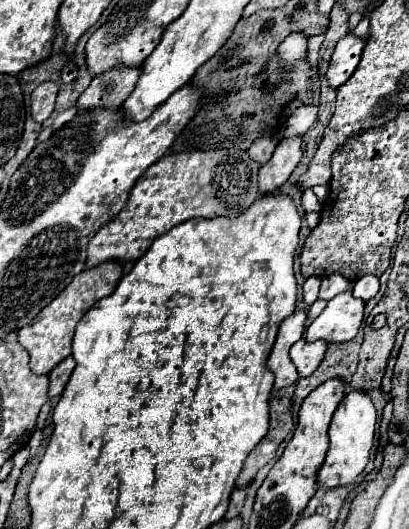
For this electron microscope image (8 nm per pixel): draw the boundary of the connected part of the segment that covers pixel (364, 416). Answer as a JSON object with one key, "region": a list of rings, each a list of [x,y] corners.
{"region":[[[348,389],[342,405],[336,409],[330,429],[328,429],[328,439],[330,439],[330,447],[326,453],[326,459],[322,463],[322,467],[316,473],[316,481],[320,487],[328,489],[336,489],[336,487],[344,487],[348,483],[352,483],[368,465],[370,461],[370,449],[374,443],[374,429],[376,429],[376,409],[370,401],[370,397],[366,393],[360,391],[352,391]]]}

